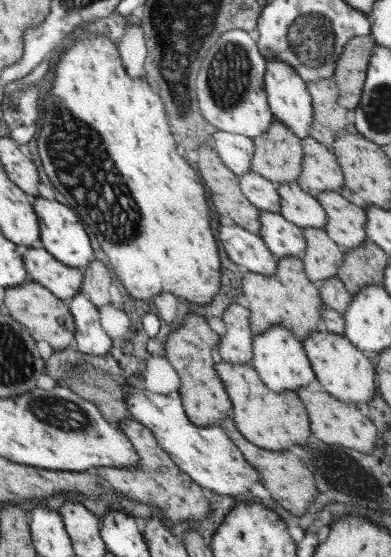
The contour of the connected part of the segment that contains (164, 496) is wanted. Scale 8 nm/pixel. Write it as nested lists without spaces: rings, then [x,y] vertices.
[[[133,419],[121,420],[114,424],[127,435],[127,439],[133,445],[139,457],[139,468],[98,467],[95,475],[106,480],[117,493],[135,502],[155,506],[161,512],[159,516],[173,524],[185,520],[203,520],[209,512],[209,501],[203,496],[203,489],[171,461],[169,455],[155,441],[153,433]]]

